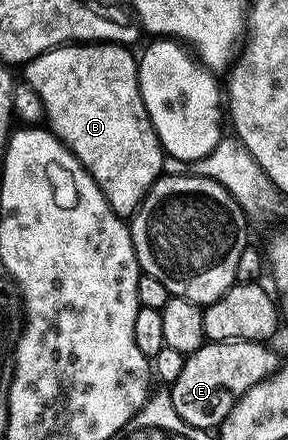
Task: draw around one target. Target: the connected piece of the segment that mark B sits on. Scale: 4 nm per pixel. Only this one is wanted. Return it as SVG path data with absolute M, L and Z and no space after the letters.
M72 43L37 55L22 66L22 80L45 103L46 124L61 143L93 175L97 187L105 195L109 207L118 217L130 219L139 209L153 183L164 172L163 144L157 139L157 131L145 111L145 103L139 90L139 62L136 54L125 45L110 43Z

